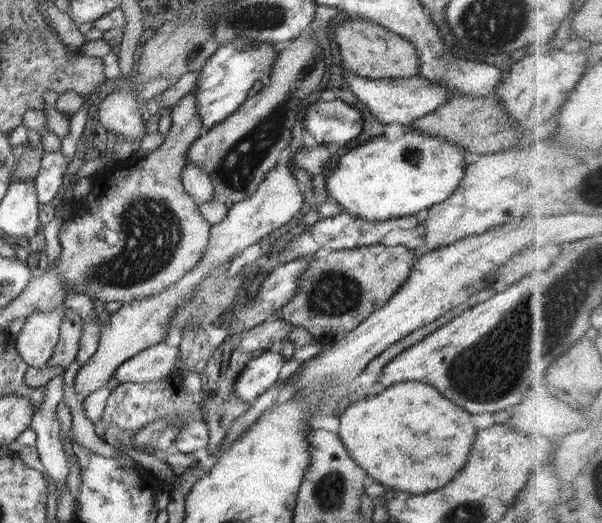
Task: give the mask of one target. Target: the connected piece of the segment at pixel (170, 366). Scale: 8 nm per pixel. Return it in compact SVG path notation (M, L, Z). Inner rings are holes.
M165 341L154 347L137 353L132 359L126 360L113 377L123 383L150 383L158 381L162 376L171 374L178 369L176 366L180 351L169 347Z

